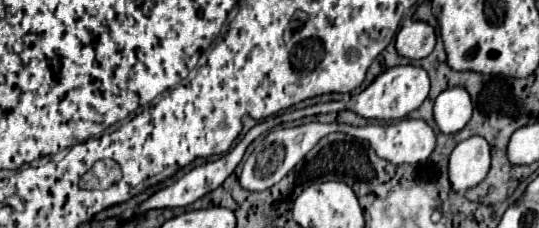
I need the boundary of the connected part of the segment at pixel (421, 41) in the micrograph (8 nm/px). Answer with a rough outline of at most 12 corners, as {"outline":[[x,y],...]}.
{"outline":[[406,22],[396,52],[408,60],[426,58],[436,44],[426,22]]}

